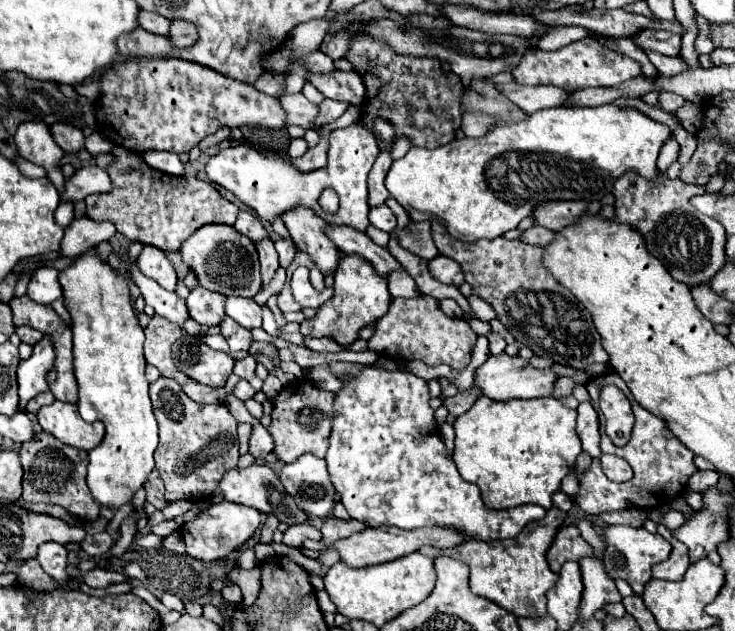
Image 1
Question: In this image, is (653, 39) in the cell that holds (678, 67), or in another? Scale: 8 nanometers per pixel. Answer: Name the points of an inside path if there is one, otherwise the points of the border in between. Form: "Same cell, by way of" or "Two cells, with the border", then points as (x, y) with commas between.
Two cells, with the border (646, 51), (655, 51), (659, 54), (663, 54), (663, 56), (668, 57), (678, 56)

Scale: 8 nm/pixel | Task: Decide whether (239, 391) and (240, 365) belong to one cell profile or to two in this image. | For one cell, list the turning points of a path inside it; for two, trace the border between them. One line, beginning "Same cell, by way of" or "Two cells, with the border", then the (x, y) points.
Two cells, with the border (241, 379), (247, 380), (247, 382), (249, 382), (249, 384), (251, 384), (251, 386), (253, 386), (253, 388), (255, 388), (257, 392)

